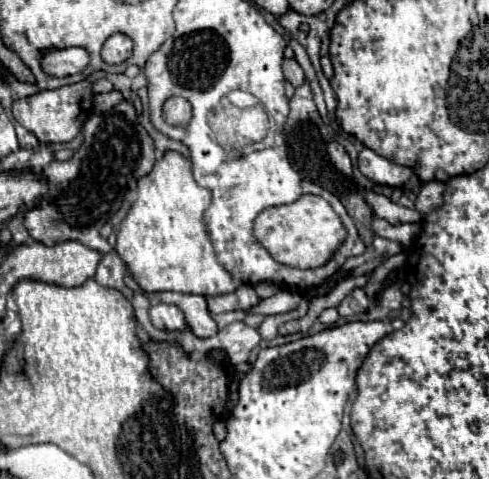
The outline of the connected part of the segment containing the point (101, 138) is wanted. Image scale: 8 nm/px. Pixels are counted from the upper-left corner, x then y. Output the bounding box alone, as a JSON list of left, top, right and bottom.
[25,101,157,253]

